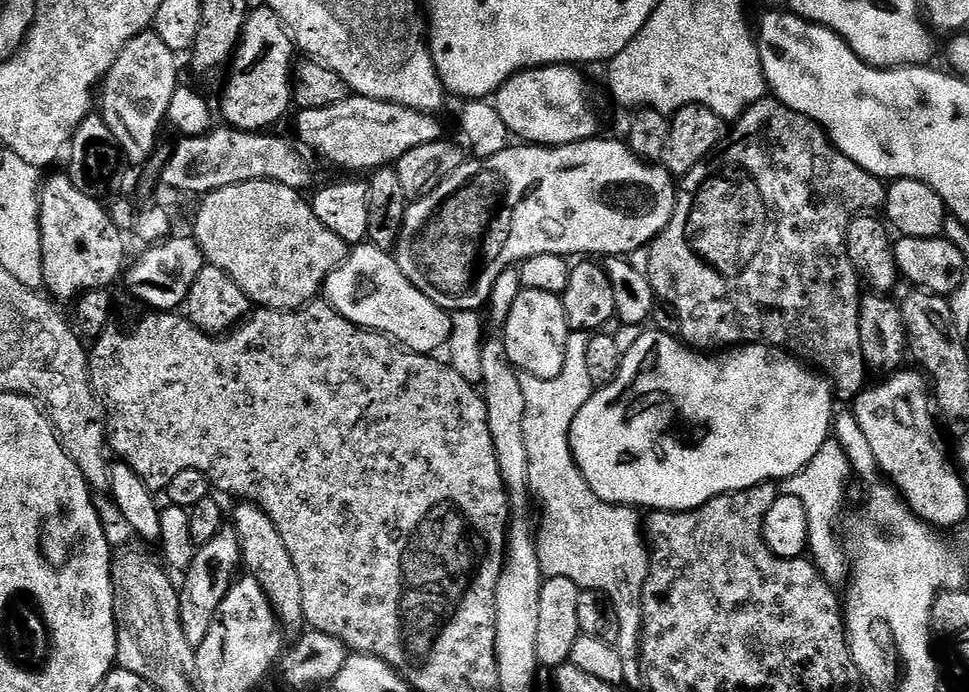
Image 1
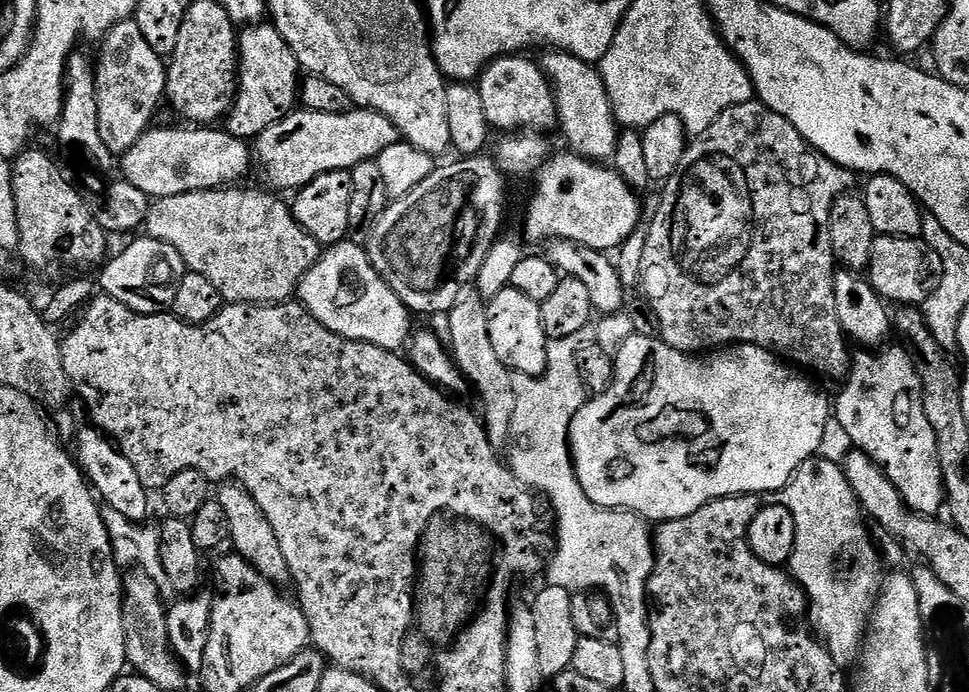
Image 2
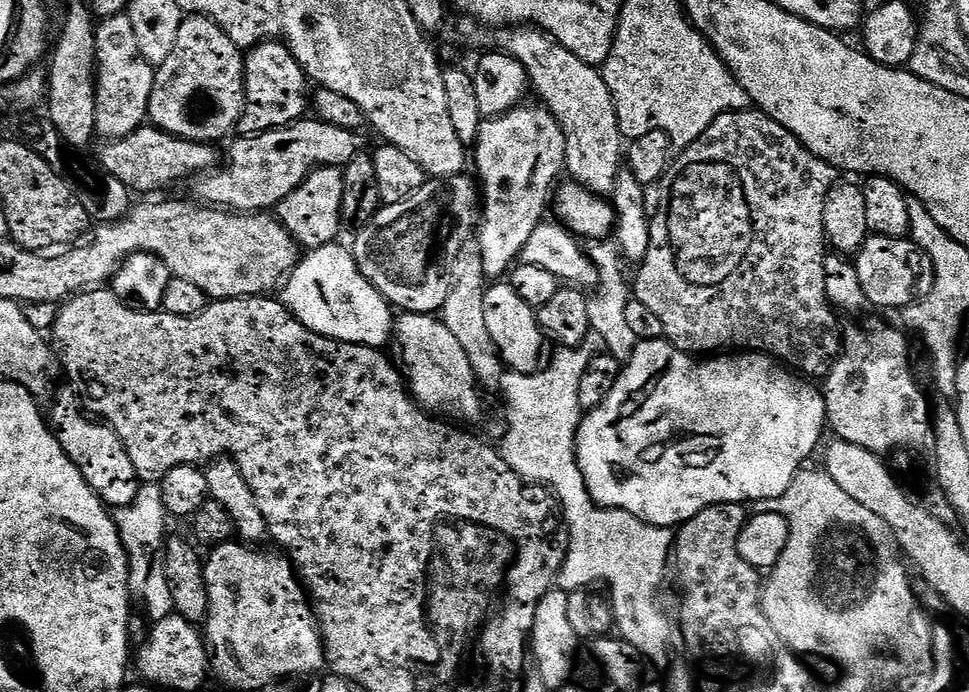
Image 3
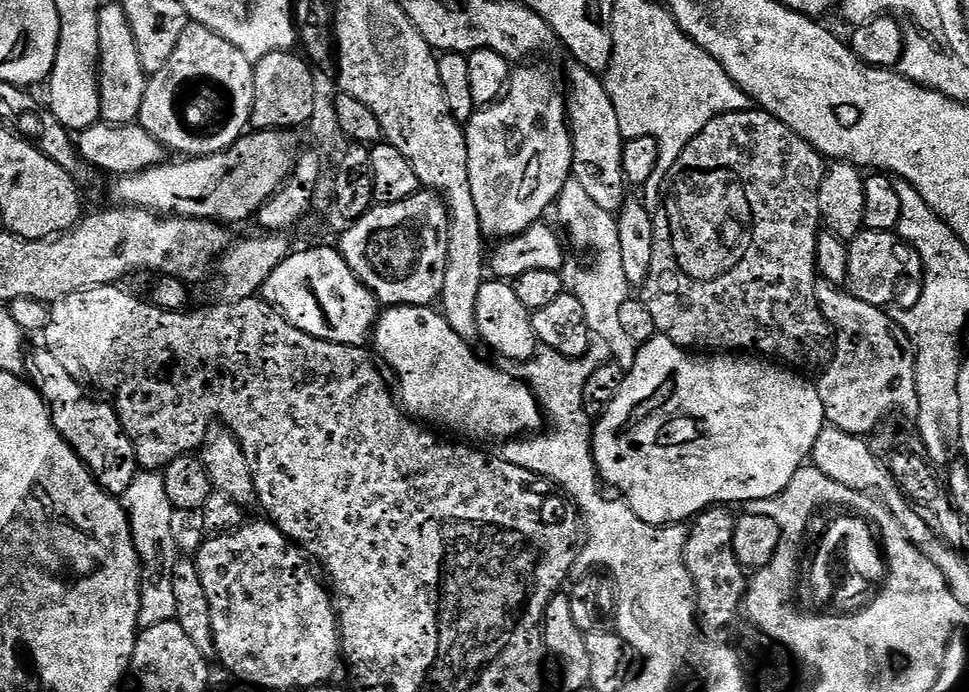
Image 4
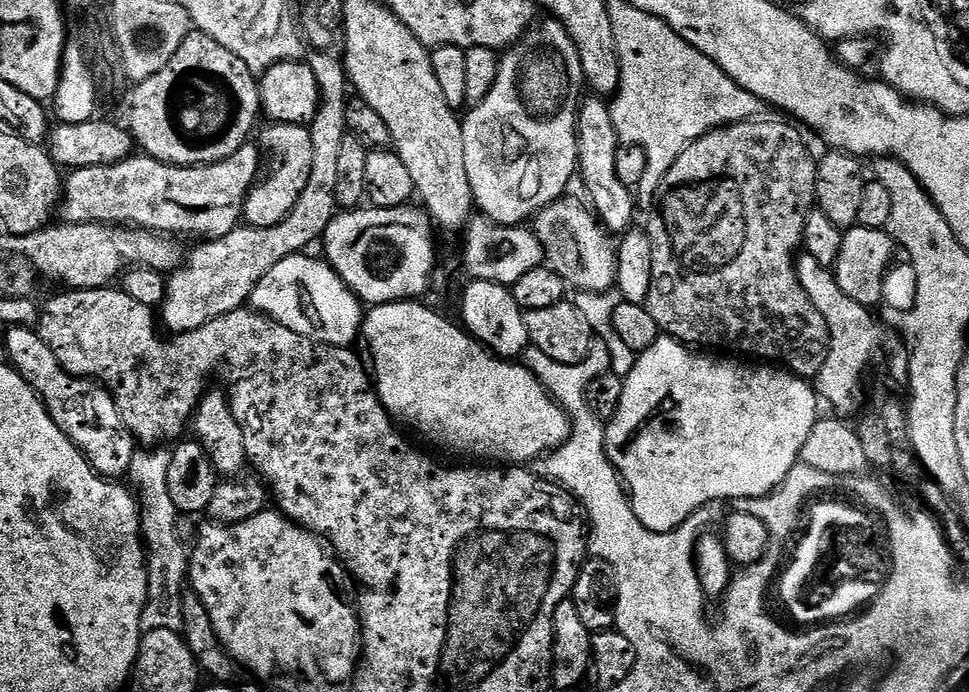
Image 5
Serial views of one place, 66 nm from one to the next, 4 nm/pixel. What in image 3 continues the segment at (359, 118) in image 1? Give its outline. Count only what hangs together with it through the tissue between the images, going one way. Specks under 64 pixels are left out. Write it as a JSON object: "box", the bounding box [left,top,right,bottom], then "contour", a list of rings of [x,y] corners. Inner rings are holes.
{"box":[191,118,362,212],"contour":[[[319,118],[296,120],[284,128],[260,132],[257,136],[241,135],[240,140],[231,141],[232,149],[225,164],[223,161],[212,171],[191,181],[191,195],[205,205],[235,212],[275,209],[307,178],[309,172],[327,166],[348,165],[362,152],[360,135],[359,131],[327,124]]]}

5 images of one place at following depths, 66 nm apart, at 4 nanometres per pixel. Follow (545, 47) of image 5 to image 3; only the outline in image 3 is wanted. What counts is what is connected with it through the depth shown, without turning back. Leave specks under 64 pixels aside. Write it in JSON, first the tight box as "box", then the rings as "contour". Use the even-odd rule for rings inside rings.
{"box":[474,103,565,280],"contour":[[[521,103],[500,116],[485,119],[474,145],[475,175],[482,189],[478,247],[482,254],[484,275],[490,280],[501,279],[503,272],[505,275],[513,267],[527,239],[545,219],[544,207],[547,204],[549,207],[554,185],[561,179],[560,172],[562,176],[565,171],[564,135],[560,123],[548,108],[539,103],[528,103]]]}

